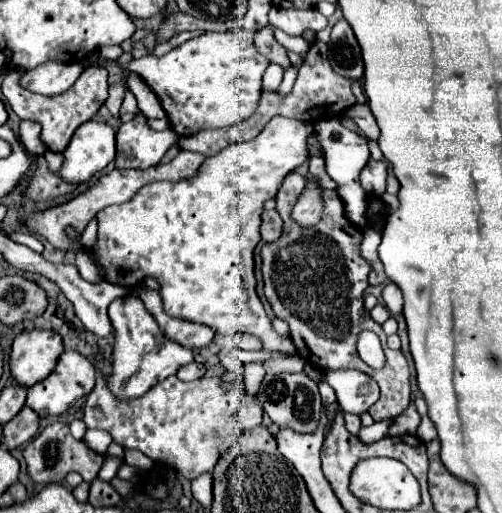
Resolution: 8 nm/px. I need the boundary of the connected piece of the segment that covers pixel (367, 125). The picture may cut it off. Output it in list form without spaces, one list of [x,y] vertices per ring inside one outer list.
[[[356,103],[354,107],[350,107],[350,109],[344,113],[344,117],[350,119],[350,121],[354,121],[354,123],[358,125],[358,129],[362,129],[362,135],[364,135],[364,137],[368,137],[368,139],[372,139],[372,141],[378,139],[380,129],[378,129],[376,119],[374,119],[374,115],[372,115],[372,111],[370,111],[368,105]]]

